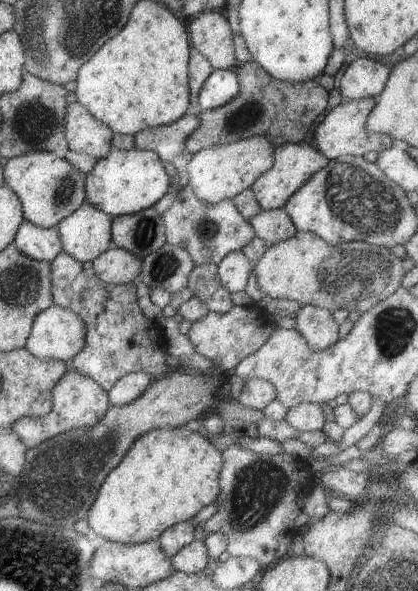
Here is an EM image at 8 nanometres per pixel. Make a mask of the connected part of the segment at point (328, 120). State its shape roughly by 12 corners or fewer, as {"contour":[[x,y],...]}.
{"contour":[[370,97],[343,100],[314,128],[327,159],[361,157],[392,146],[370,133]]}

